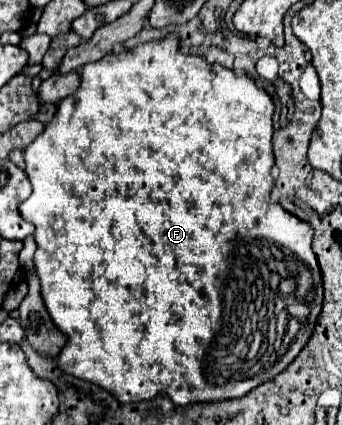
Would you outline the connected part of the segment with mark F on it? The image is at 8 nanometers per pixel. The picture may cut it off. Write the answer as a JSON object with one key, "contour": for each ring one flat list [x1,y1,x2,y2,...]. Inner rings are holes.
{"contour":[[167,36,165,40,159,40,159,42,147,42,147,44,141,44,133,50,127,50,123,54,109,54,105,56,103,60,97,60,93,64,87,64,81,68,81,88,71,96,71,98,65,98,59,102,59,108,57,108,57,114,55,118,45,126,45,130,25,148,25,160,27,160,27,176,31,180,31,186,33,186,33,194,19,204,19,212,23,214,23,218,27,222,33,222,35,226,35,242,37,242,37,252,35,252,35,270,39,272,39,280,41,280,41,296,43,296,43,302,55,322,55,326,67,336,67,344,63,346,57,362,59,362,59,368,65,372,65,374,73,374,75,378,81,378,85,382,93,382,95,386,101,386,105,388,105,392,113,394,119,402,123,404,129,404,129,402,143,402,143,400,151,400,159,394,163,396,169,396,173,400,175,406,187,406,187,404,197,404,197,402,223,402,223,400,235,400,235,398,243,398,245,394,249,394,253,388,261,386,263,382,269,382,273,380,277,374,281,374,297,356,299,352,303,350,305,344,293,344,293,346,275,346,275,332,273,332,273,322,275,320,267,320,267,328,265,328,265,318,273,318,271,314,271,304,275,300,275,290,279,286,279,282,283,280,283,276,299,276,299,274,309,274,311,276,311,288,315,292,313,296,313,306,311,306,311,314,309,314,309,326,315,324,319,312,321,312,321,306,323,306,323,278,321,278,321,270,319,270,319,264,317,264,317,256,311,248,311,242,313,242,313,228,307,224,307,222,301,222,297,216,285,212,285,208,279,204,279,202,273,202,269,198,269,192,275,184,275,178,271,176,271,168,273,168,273,150,271,150,271,136,273,136,273,100,271,96,259,88,255,84,253,78,249,76,237,76,233,70,225,68,225,66,219,66,219,64,209,64,205,62,203,58,199,56,183,56,179,54,179,46,177,46,177,38,175,36],[287,266,295,266,295,272,289,272]]}

